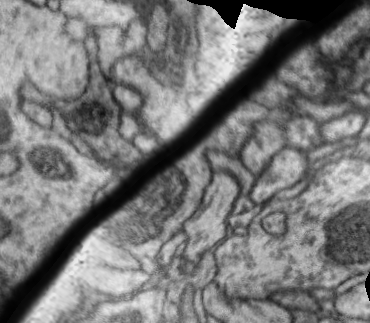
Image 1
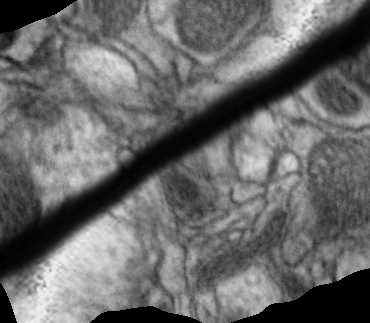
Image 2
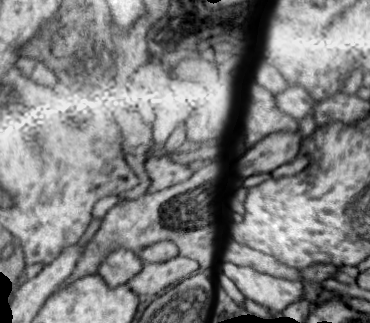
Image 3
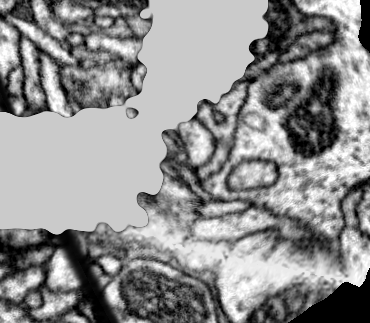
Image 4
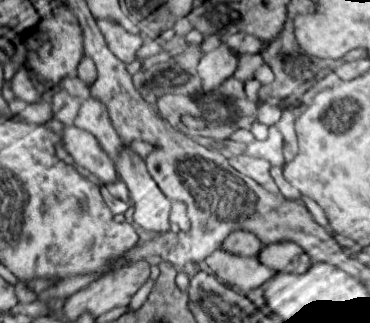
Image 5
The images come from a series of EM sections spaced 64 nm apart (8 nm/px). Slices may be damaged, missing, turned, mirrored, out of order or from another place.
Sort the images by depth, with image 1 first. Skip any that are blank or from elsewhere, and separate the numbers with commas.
1, 5, 3, 2, 4

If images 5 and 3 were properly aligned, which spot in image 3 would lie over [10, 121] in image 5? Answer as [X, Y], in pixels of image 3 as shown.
[367, 126]

